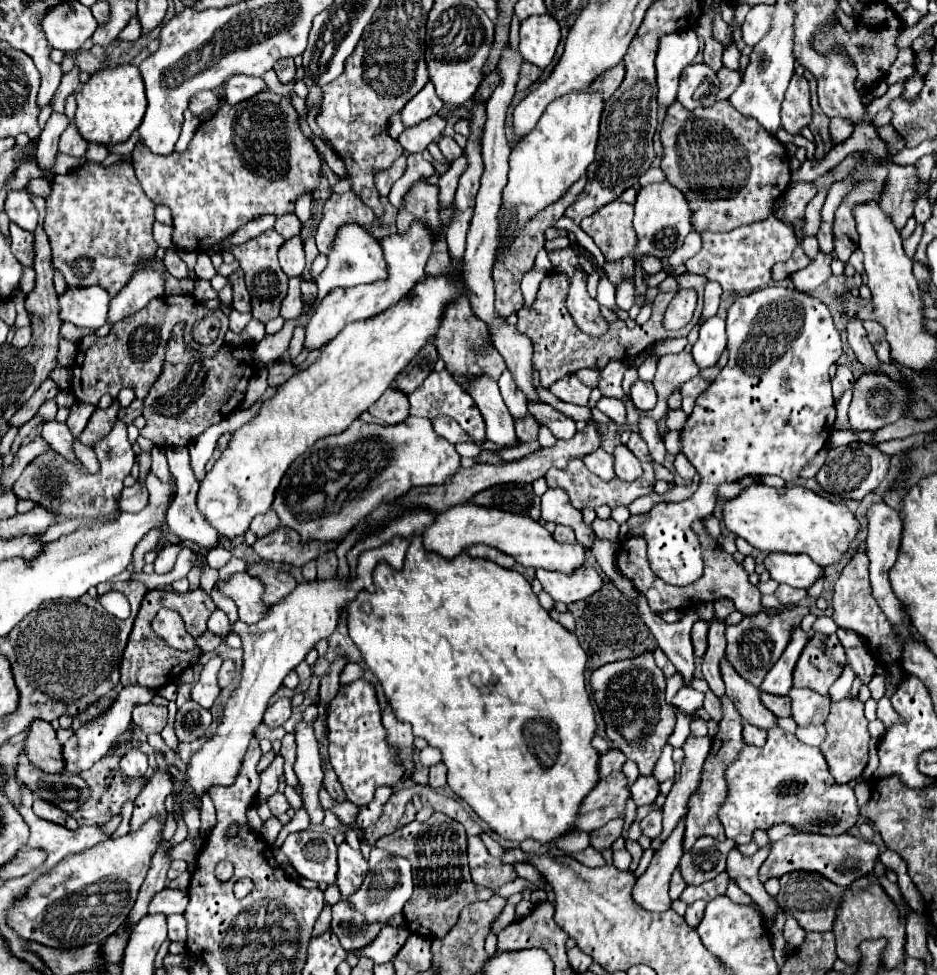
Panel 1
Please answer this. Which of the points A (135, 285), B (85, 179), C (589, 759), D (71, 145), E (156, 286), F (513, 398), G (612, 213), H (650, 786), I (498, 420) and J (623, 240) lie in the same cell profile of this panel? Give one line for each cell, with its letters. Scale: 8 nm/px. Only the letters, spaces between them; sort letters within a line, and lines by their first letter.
A E
B
C
D
F
G J
H
I

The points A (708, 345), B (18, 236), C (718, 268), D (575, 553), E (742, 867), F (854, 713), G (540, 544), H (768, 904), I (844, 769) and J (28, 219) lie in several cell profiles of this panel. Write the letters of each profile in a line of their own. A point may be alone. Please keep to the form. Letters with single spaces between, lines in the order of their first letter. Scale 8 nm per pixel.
A
B
C
D G
E H
F I
J

